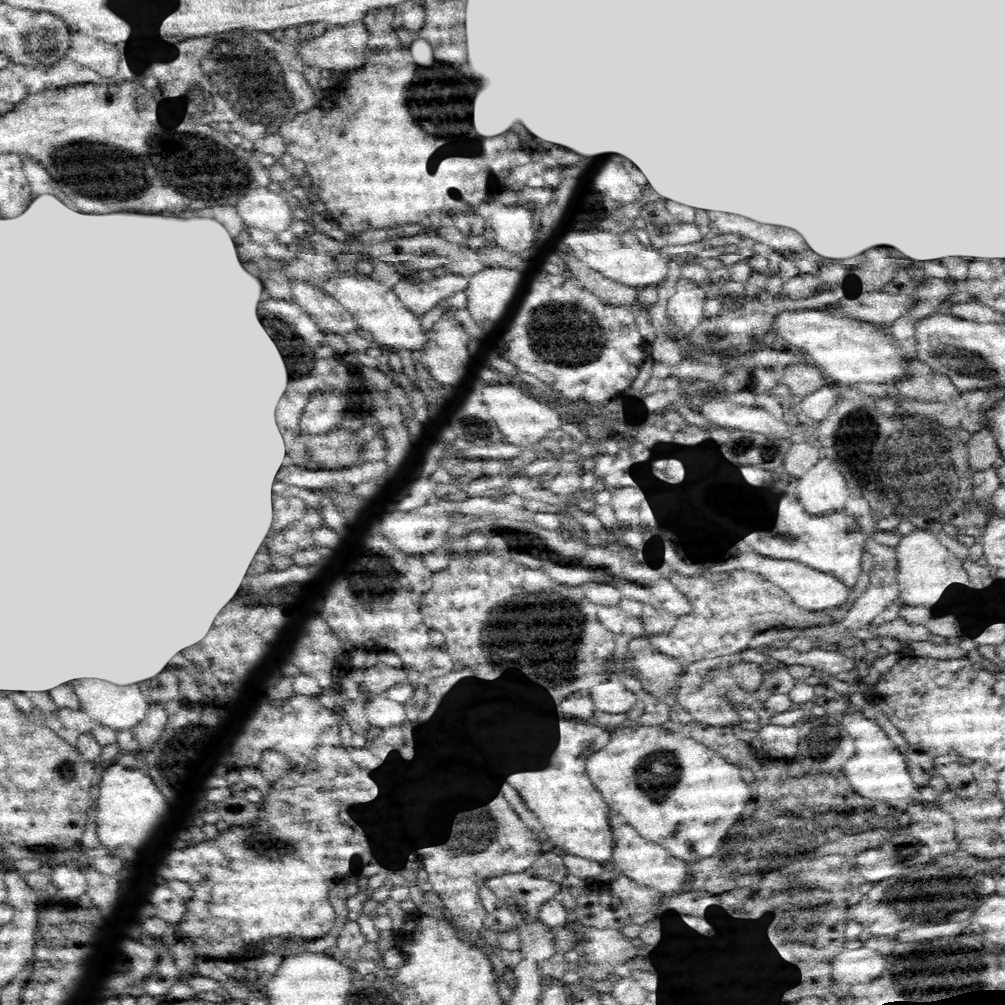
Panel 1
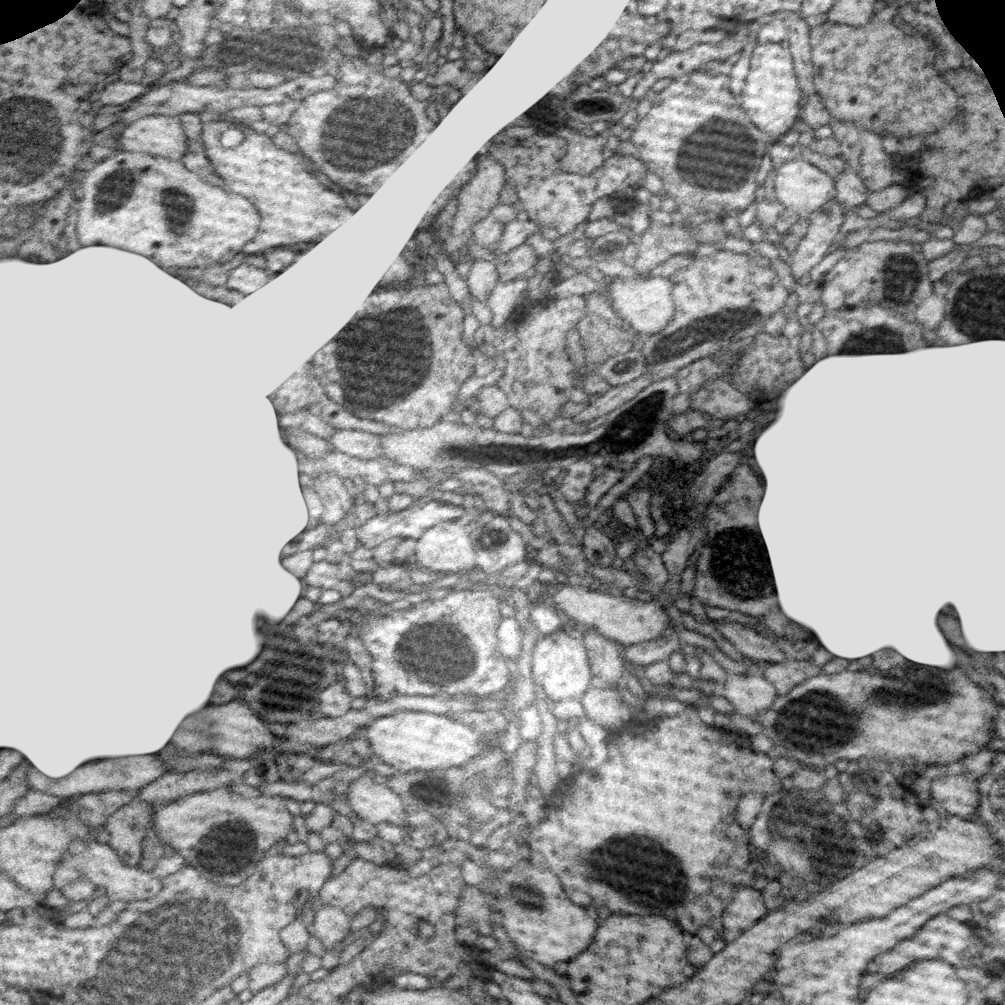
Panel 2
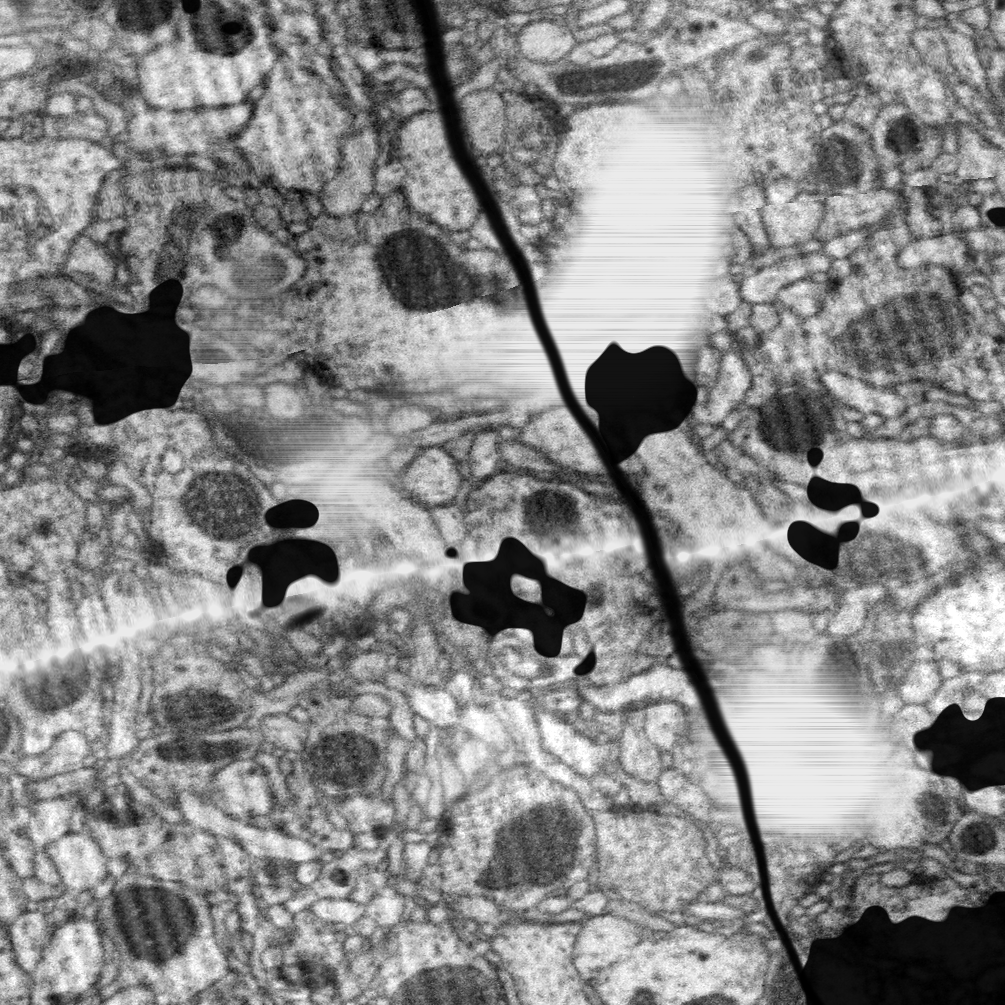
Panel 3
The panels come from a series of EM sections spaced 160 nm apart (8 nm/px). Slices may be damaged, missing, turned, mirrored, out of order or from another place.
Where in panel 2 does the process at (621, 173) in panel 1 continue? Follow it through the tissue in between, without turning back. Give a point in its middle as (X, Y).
(375, 803)

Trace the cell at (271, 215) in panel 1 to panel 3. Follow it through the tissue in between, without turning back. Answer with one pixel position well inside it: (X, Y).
(283, 403)

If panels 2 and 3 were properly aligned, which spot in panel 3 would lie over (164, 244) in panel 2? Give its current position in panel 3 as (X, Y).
(664, 951)

